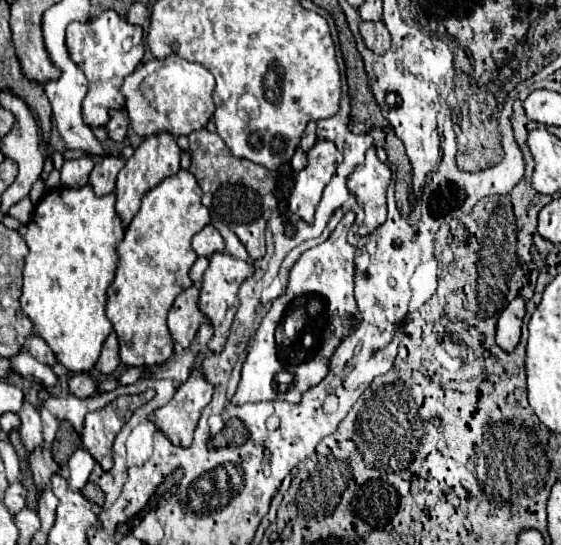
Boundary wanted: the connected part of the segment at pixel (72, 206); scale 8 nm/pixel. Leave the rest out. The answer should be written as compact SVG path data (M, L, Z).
M91 186L83 188L53 188L37 204L31 222L27 224L25 242L29 254L23 266L23 296L21 308L35 324L35 332L51 346L57 360L71 372L89 372L99 354L107 334L113 330L111 320L105 314L107 306L107 286L111 286L119 262L117 246L123 238L121 220L115 212L115 194L95 196Z

